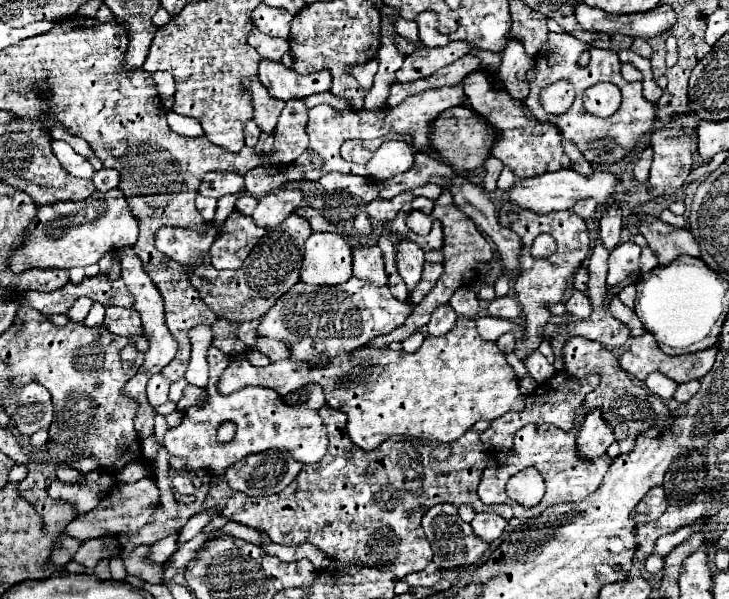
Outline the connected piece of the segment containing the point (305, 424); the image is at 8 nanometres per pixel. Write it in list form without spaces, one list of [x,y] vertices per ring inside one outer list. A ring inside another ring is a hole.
[[[209,346],[207,348],[207,362],[209,362],[209,384],[207,384],[207,400],[191,406],[183,422],[177,428],[167,430],[165,434],[165,448],[169,454],[177,454],[187,458],[189,472],[197,472],[199,468],[207,470],[211,476],[223,476],[225,468],[229,468],[233,462],[239,462],[241,458],[265,452],[269,448],[289,450],[293,458],[299,458],[303,464],[319,462],[327,452],[327,432],[325,424],[319,418],[317,410],[301,408],[301,406],[289,406],[283,396],[279,396],[275,390],[263,388],[263,386],[247,386],[237,392],[231,392],[227,396],[217,392],[217,382],[223,376],[225,368],[229,366],[230,357],[223,354],[219,348]],[[223,422],[235,422],[237,432],[231,442],[219,442],[217,428]]]

